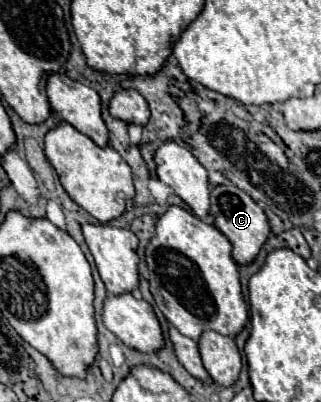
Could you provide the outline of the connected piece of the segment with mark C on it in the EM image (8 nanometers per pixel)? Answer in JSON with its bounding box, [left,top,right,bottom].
[210,185,270,265]

